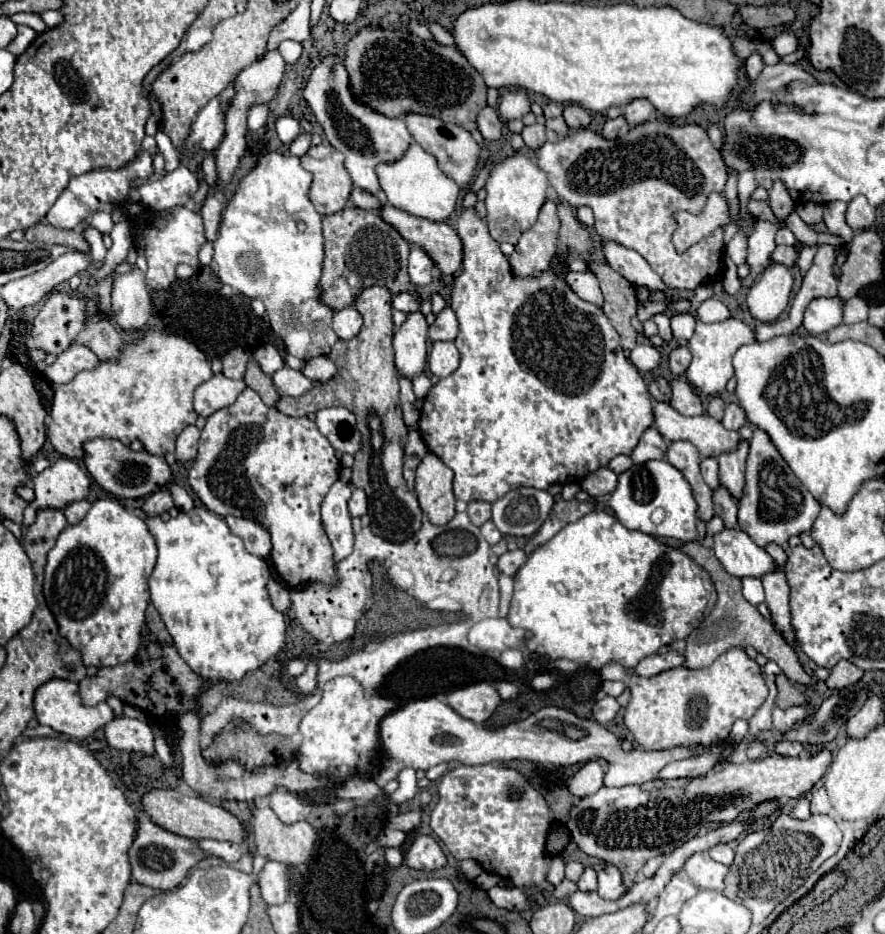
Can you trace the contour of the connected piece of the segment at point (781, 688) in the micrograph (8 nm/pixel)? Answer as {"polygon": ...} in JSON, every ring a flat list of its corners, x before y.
{"polygon":[[783,673,777,675,775,685,777,685,777,701,775,701,777,707,787,709,791,705,803,705,805,703,805,693,799,687,795,687,793,683,789,683,789,679]]}

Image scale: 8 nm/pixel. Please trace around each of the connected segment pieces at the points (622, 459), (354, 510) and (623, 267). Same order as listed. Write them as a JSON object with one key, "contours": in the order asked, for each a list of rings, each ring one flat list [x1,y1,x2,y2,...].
{"contours":[[[617,455,615,459,611,459,609,461,609,469,613,471,613,473,617,473,617,475,621,475,625,469,629,469,633,465,633,461,631,461,631,457,629,455]],[[353,489,353,495,349,499,349,513,351,517,363,517,367,513,367,497,363,489]],[[605,239,601,241,601,247,607,263,635,287,645,285,649,289,667,289,661,277,649,267,649,263,637,251,617,245,617,241,605,241]]]}

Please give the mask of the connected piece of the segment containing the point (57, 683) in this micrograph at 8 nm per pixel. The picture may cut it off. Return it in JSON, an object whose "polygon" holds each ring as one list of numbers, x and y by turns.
{"polygon":[[49,679,47,683,43,683,37,691,35,691,35,717,41,725,49,725,59,733,65,733,69,737,75,739,85,739,87,735,95,733,99,727,103,727,107,721,113,719,113,709,107,703,97,705,95,709,89,709,85,705,81,705,81,697,79,697,79,687,75,681,67,681,67,679]]}

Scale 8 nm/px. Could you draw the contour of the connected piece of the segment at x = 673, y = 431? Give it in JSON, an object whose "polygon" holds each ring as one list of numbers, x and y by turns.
{"polygon":[[659,401,653,407,655,429,667,439,691,441,703,457,717,457,723,451,731,451,737,447,739,433,723,427,721,421,709,417,707,413,697,417,685,417,673,409,671,403]]}

